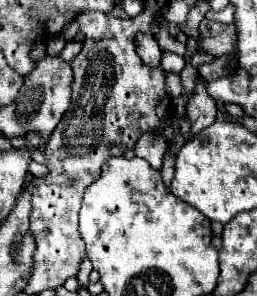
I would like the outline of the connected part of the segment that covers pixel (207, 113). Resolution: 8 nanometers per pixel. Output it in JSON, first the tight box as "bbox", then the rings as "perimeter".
{"bbox":[187,82,217,136],"perimeter":[[[199,82],[195,86],[195,92],[187,104],[187,116],[191,120],[191,136],[203,132],[205,128],[209,128],[215,122],[217,102],[213,98],[209,98],[209,94],[205,94],[203,82]]]}

